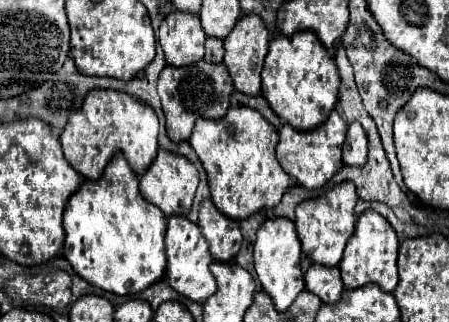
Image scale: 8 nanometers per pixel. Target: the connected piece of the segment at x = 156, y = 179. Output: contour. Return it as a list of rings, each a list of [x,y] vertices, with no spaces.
[[[159,149],[153,165],[143,173],[139,181],[139,191],[145,199],[149,199],[149,203],[157,205],[167,217],[171,217],[171,215],[189,213],[197,185],[199,185],[199,175],[197,175],[195,165],[189,159],[185,159],[183,155],[175,155],[171,151]]]

